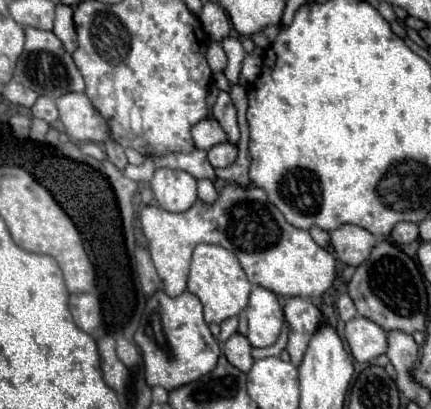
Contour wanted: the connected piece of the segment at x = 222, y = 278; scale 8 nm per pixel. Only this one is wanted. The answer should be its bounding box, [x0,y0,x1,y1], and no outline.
[188,243,252,323]

